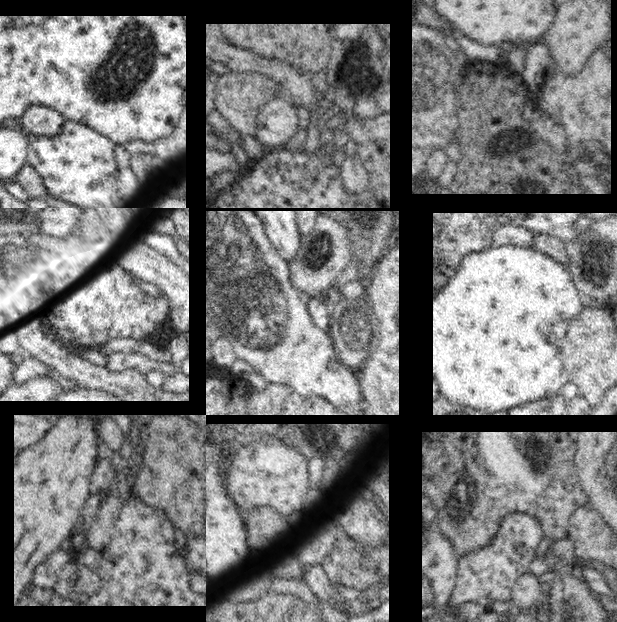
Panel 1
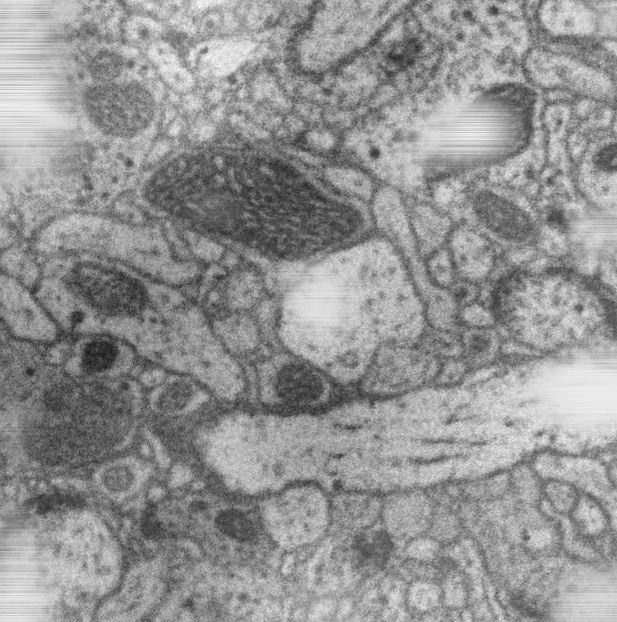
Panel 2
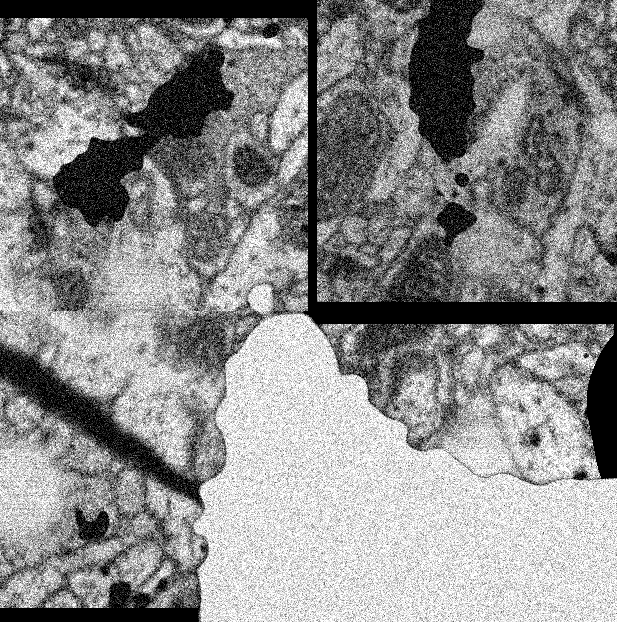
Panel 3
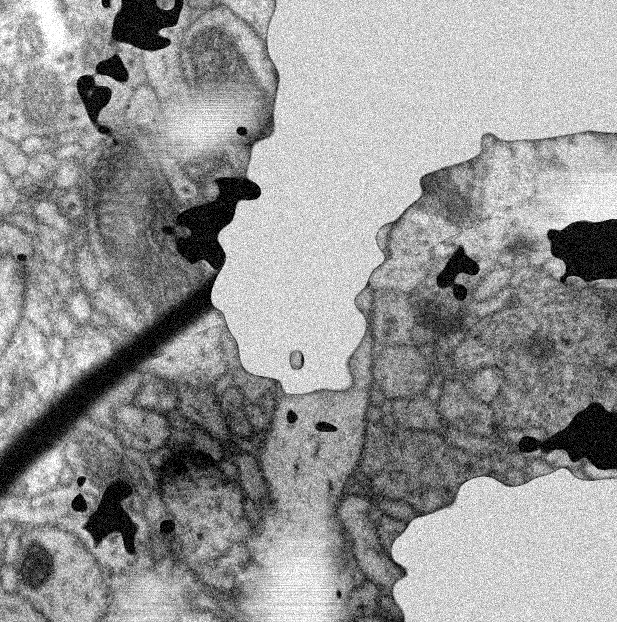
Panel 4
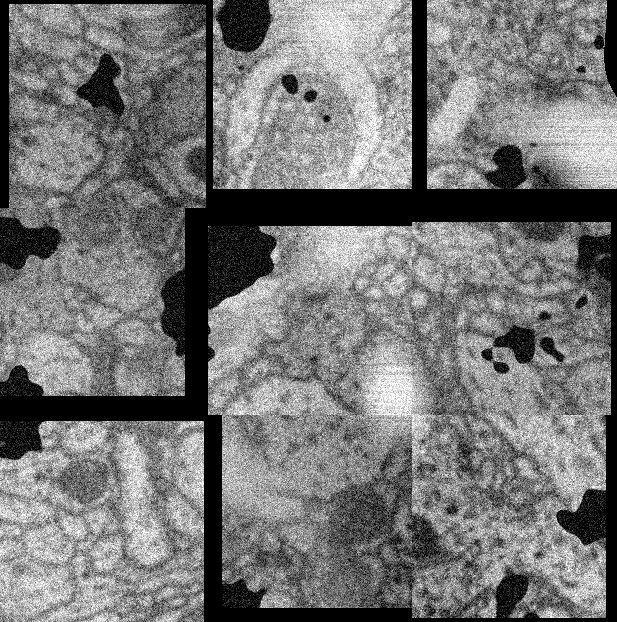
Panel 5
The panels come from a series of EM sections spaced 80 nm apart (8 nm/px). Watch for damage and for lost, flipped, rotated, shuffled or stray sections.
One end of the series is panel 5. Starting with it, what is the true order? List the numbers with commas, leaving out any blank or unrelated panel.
5, 1, 3, 4, 2

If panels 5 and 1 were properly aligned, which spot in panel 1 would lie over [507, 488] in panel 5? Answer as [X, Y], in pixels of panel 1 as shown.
[68, 592]

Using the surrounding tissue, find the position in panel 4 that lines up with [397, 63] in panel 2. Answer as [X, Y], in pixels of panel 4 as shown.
[16, 396]

